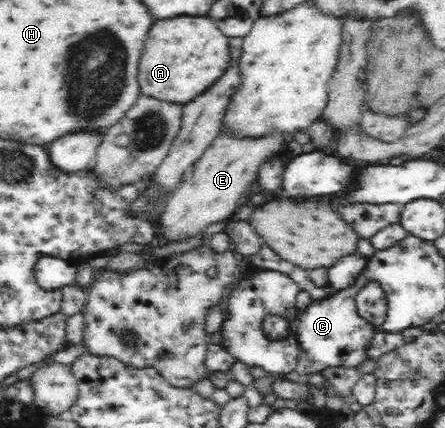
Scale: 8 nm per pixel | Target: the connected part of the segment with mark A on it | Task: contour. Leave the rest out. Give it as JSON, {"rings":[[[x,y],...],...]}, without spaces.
{"rings":[[[178,17],[154,23],[140,59],[140,87],[144,95],[170,103],[190,103],[202,95],[232,65],[230,39],[206,17]]]}

